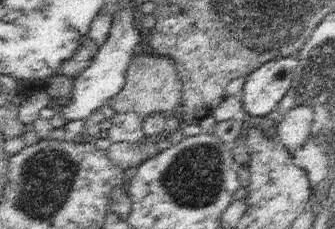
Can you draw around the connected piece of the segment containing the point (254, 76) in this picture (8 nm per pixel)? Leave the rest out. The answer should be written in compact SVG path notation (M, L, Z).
M297 55L282 56L274 62L267 62L248 76L244 90L245 111L252 116L274 116L279 104L295 85L300 61Z

